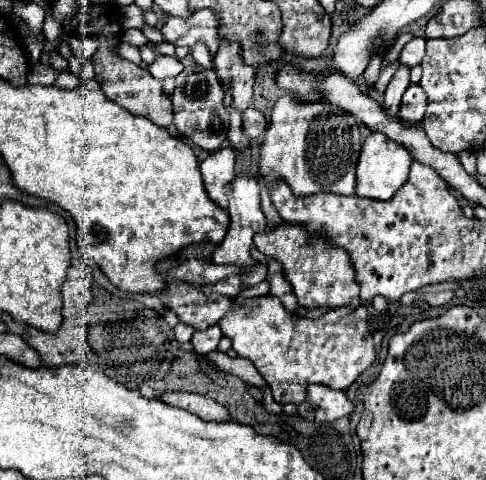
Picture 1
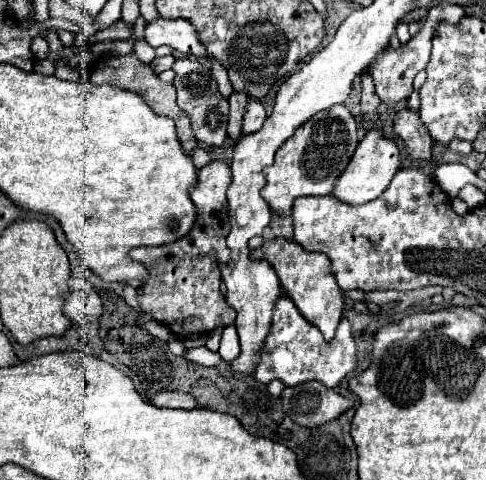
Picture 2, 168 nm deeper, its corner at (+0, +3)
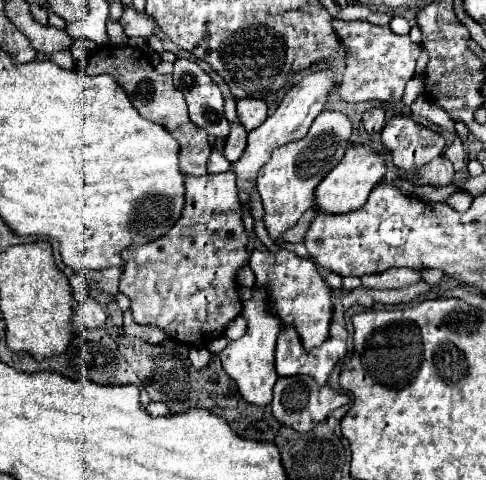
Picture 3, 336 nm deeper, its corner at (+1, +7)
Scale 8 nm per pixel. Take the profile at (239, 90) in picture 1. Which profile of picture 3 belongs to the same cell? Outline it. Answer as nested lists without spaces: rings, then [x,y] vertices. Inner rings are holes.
[[[230,124],[230,134],[228,134],[226,146],[224,146],[224,156],[228,162],[234,162],[242,156],[244,148],[246,148],[246,136],[248,136],[248,132],[240,124]]]

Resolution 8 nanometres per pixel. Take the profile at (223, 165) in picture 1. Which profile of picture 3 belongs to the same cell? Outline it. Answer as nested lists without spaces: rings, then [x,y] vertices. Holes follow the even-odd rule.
[[[232,172],[206,174],[198,178],[186,176],[184,186],[186,204],[178,224],[174,224],[174,228],[158,240],[142,246],[130,246],[122,252],[126,264],[120,278],[120,292],[130,298],[130,310],[138,324],[156,326],[164,330],[168,338],[190,348],[206,348],[206,344],[224,336],[224,328],[242,312],[236,274],[248,262],[248,236],[242,224],[242,204],[238,200],[236,176]]]

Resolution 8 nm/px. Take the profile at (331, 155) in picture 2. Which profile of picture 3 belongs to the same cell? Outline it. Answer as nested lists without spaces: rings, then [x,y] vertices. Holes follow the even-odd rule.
[[[322,112],[306,138],[280,146],[272,152],[272,158],[258,172],[258,192],[264,204],[264,226],[272,240],[278,240],[288,228],[292,228],[300,216],[314,206],[314,188],[318,182],[342,160],[352,122],[340,112]]]

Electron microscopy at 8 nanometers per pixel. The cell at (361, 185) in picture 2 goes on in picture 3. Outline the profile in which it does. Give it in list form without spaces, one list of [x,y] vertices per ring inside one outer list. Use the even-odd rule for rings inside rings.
[[[350,146],[344,152],[342,162],[338,162],[330,170],[330,176],[326,176],[326,180],[322,180],[322,184],[318,184],[316,208],[326,214],[346,214],[346,212],[362,208],[368,200],[370,190],[382,180],[384,172],[386,172],[386,164],[384,164],[382,154],[370,152],[366,146]]]

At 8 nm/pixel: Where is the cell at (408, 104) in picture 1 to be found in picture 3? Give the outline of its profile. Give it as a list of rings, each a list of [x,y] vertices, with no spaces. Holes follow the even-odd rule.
[[[392,116],[380,136],[392,156],[392,162],[402,170],[422,168],[432,158],[444,154],[446,146],[442,134],[432,132],[408,116]]]

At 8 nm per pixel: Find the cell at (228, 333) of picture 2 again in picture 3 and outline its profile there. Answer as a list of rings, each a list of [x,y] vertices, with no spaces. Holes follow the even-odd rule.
[[[238,316],[238,318],[236,318],[234,322],[230,322],[230,326],[226,328],[226,338],[228,338],[228,340],[238,340],[240,336],[246,334],[246,326],[248,326],[246,318]]]

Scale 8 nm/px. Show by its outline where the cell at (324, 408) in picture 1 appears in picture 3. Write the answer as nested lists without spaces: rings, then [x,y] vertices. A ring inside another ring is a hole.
[[[290,376],[290,378],[278,378],[274,386],[274,400],[272,400],[272,414],[282,424],[294,428],[296,432],[308,432],[318,422],[326,420],[326,416],[348,404],[348,396],[342,392],[332,390],[330,386],[318,386],[310,376]]]

